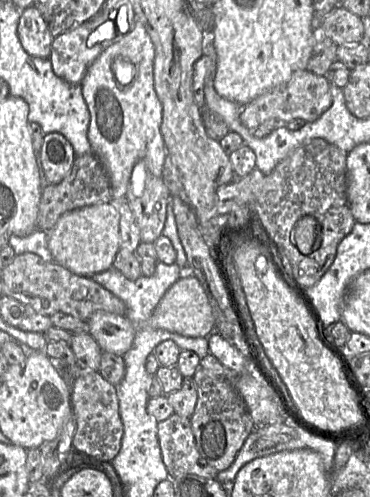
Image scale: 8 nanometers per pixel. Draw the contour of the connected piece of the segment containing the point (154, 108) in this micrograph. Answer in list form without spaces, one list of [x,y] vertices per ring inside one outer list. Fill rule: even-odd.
[[[136,17],[134,27],[126,34],[116,35],[114,43],[104,49],[89,66],[80,84],[82,96],[90,113],[88,140],[93,153],[107,172],[112,199],[127,199],[133,168],[138,162],[144,162],[145,164],[142,164],[141,168],[146,165],[146,171],[151,172],[153,175],[158,177],[163,175],[167,148],[161,132],[163,106],[154,88],[154,60],[154,45],[143,24]],[[125,69],[131,69],[134,72],[134,78],[130,84],[122,86],[118,83],[115,75]]]

